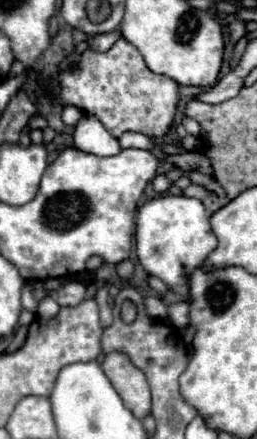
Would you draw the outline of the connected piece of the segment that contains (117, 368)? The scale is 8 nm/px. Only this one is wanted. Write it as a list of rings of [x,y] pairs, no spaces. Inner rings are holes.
[[[121,351],[107,353],[103,359],[103,371],[111,385],[123,399],[123,405],[139,419],[143,419],[151,409],[151,393],[143,371],[139,371],[127,355]]]

